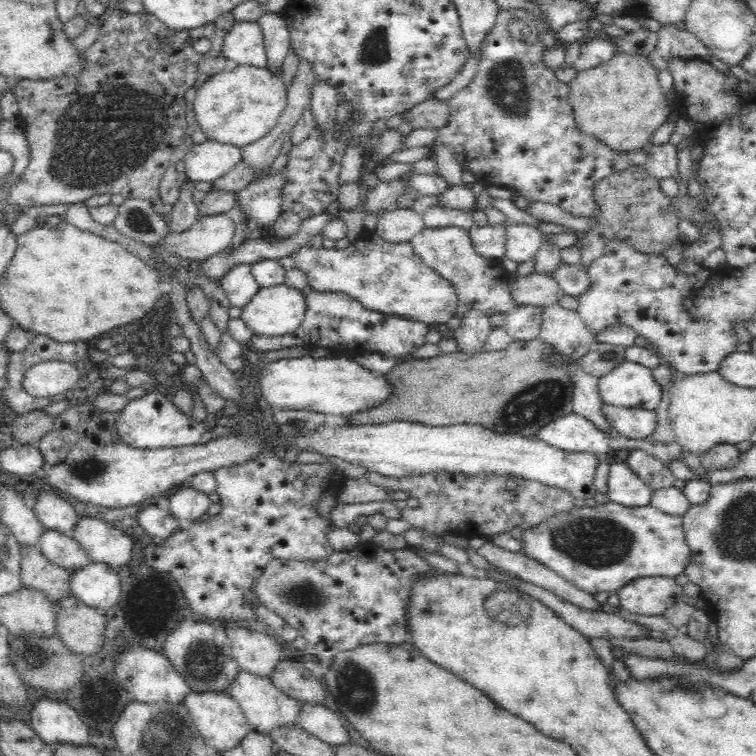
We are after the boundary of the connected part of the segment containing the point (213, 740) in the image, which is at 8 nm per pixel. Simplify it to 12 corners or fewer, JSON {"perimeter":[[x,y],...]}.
{"perimeter":[[190,691],[183,700],[212,752],[253,730],[229,693]]}

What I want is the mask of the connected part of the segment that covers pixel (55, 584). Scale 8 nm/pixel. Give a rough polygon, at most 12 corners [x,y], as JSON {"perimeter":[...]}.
{"perimeter":[[37,545],[21,546],[21,583],[52,602],[70,598],[70,573]]}

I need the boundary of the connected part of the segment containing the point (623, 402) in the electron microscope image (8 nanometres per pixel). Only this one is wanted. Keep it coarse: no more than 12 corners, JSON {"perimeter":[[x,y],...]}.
{"perimeter":[[625,360],[598,379],[606,404],[647,411],[662,387]]}

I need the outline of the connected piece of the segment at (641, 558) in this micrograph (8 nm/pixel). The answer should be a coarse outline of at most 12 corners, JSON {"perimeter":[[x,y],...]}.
{"perimeter":[[608,501],[522,530],[588,594],[690,562],[682,517]]}

